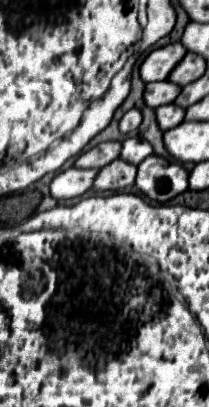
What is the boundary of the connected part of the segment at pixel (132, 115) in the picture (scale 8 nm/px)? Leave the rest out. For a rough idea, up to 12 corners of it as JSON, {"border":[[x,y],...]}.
{"border":[[128,110],[120,120],[122,134],[132,132],[142,122],[142,112]]}

